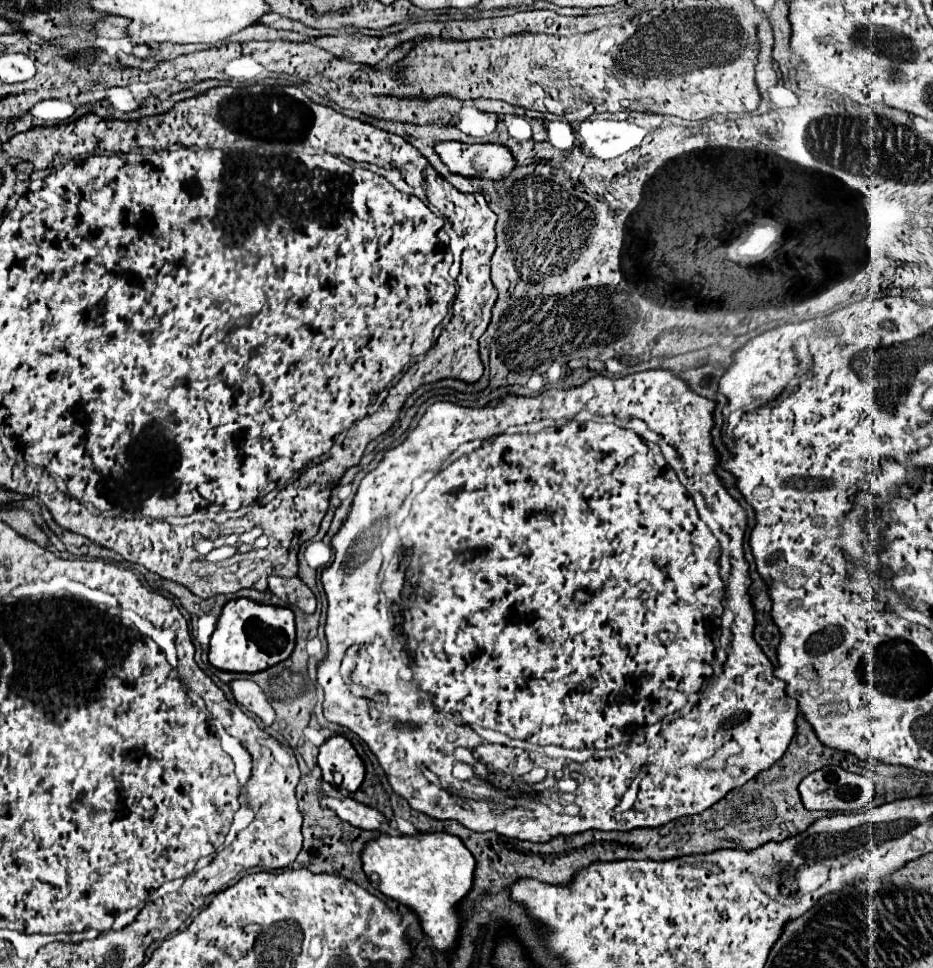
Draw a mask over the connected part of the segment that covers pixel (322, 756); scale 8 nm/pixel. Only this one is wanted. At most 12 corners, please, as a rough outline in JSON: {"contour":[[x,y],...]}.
{"contour":[[345,736],[319,748],[323,780],[355,792],[365,766]]}

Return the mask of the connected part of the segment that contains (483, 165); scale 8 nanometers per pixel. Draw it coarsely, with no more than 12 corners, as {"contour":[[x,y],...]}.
{"contour":[[437,142],[451,172],[501,180],[515,166],[501,144]]}

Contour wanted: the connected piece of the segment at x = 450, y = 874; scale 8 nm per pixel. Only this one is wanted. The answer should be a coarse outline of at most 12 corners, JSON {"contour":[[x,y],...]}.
{"contour":[[447,832],[381,834],[361,862],[379,892],[455,948],[475,858]]}

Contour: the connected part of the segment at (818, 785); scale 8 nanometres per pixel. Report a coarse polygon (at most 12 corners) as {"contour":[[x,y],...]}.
{"contour":[[841,766],[805,776],[799,794],[807,810],[857,812],[875,788]]}

